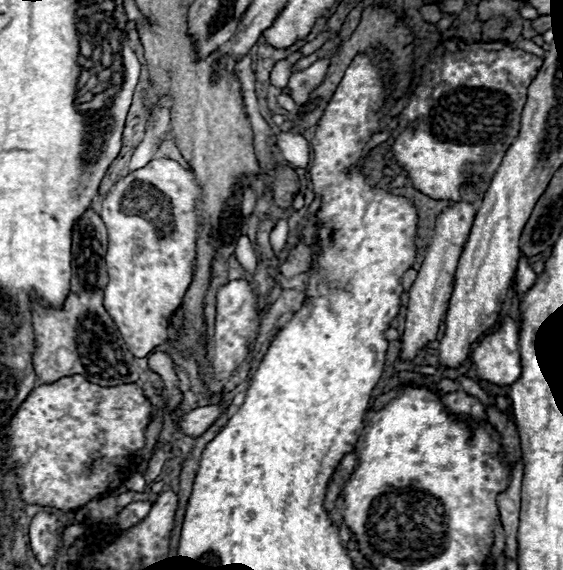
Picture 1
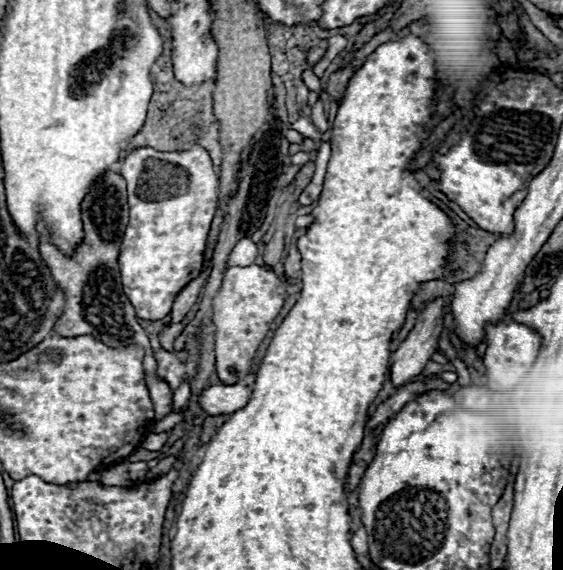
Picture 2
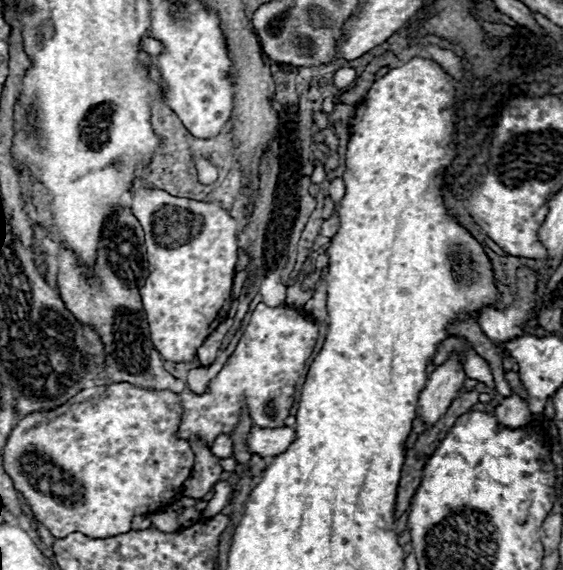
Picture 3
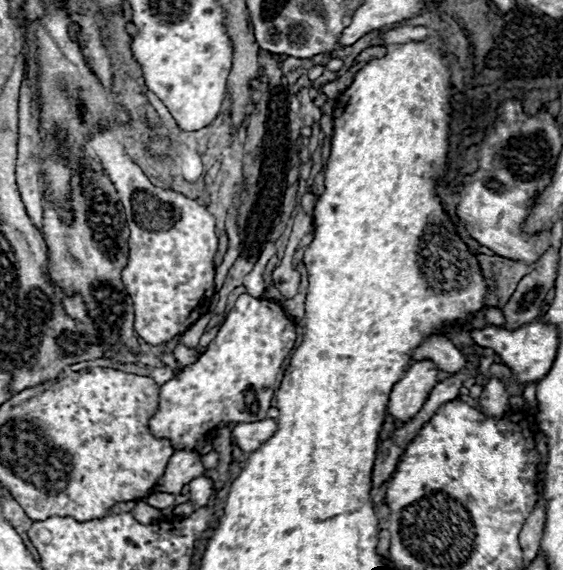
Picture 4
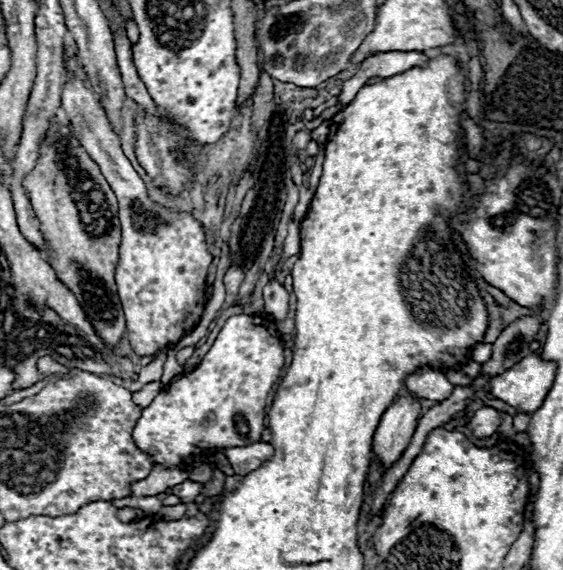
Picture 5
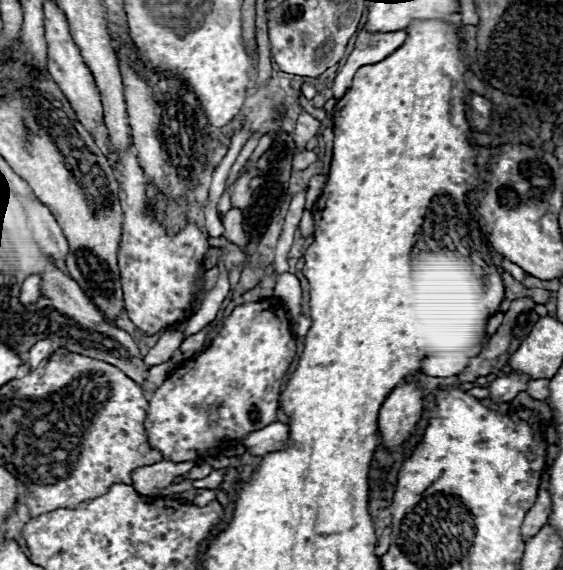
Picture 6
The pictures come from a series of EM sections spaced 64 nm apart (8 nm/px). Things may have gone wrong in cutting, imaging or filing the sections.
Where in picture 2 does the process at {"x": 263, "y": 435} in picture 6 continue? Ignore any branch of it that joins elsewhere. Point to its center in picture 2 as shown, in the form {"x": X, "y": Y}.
{"x": 217, "y": 399}

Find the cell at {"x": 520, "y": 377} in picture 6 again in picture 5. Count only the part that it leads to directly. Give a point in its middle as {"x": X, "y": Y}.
{"x": 485, "y": 424}

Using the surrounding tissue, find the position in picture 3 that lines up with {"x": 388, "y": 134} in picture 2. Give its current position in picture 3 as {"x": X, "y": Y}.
{"x": 403, "y": 162}

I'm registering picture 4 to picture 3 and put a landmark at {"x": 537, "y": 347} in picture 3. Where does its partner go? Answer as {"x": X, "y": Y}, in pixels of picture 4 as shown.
{"x": 517, "y": 339}

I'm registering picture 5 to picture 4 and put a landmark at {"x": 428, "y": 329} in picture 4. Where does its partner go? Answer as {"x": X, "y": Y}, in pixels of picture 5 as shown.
{"x": 418, "y": 352}

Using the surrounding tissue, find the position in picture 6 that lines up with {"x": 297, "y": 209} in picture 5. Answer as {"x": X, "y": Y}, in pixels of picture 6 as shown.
{"x": 309, "y": 194}

